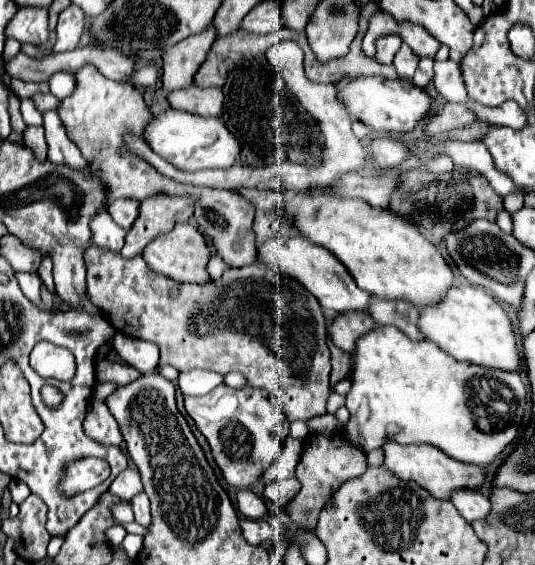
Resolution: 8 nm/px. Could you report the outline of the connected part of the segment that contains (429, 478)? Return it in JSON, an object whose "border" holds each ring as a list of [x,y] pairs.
{"border":[[[385,443],[385,467],[393,471],[399,479],[415,481],[423,489],[427,489],[435,499],[451,499],[451,493],[457,489],[475,489],[479,491],[485,483],[485,471],[477,465],[467,465],[447,457],[441,449],[433,445],[399,445]]]}

